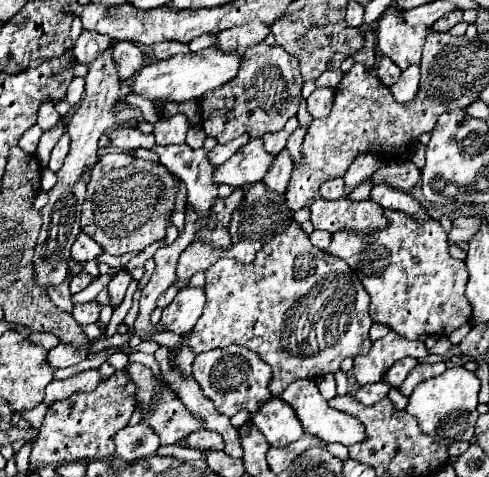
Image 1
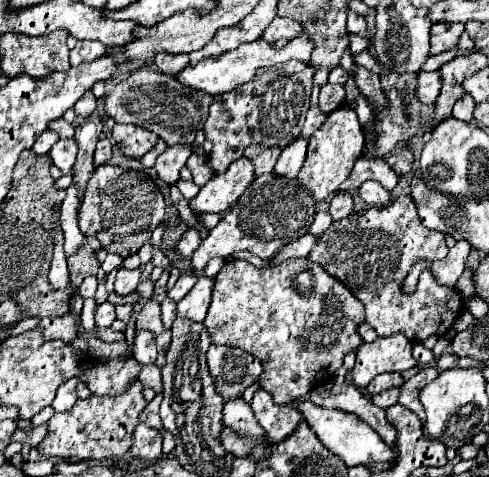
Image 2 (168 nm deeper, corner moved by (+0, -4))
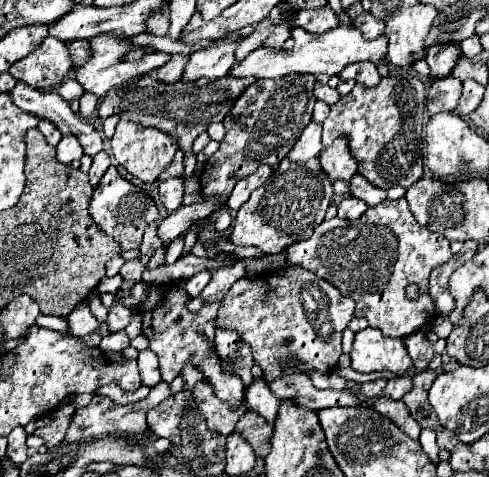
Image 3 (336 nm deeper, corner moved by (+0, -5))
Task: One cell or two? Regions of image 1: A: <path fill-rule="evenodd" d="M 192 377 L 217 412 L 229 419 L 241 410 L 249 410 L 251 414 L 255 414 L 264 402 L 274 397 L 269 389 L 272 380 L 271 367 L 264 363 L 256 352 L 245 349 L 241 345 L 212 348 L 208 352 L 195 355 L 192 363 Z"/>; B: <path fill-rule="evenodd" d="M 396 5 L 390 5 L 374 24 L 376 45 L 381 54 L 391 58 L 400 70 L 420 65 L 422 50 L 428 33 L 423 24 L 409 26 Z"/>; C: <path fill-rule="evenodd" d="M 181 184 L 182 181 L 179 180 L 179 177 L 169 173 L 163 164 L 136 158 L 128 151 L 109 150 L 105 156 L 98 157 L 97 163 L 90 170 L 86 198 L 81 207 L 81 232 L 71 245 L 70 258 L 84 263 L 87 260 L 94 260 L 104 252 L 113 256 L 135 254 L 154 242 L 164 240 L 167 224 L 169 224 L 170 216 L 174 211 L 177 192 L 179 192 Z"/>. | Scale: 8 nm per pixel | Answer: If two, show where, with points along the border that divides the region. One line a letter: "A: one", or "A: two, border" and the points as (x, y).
A: one
B: one
C: two, border (81, 231), (87, 233), (101, 247), (103, 252)

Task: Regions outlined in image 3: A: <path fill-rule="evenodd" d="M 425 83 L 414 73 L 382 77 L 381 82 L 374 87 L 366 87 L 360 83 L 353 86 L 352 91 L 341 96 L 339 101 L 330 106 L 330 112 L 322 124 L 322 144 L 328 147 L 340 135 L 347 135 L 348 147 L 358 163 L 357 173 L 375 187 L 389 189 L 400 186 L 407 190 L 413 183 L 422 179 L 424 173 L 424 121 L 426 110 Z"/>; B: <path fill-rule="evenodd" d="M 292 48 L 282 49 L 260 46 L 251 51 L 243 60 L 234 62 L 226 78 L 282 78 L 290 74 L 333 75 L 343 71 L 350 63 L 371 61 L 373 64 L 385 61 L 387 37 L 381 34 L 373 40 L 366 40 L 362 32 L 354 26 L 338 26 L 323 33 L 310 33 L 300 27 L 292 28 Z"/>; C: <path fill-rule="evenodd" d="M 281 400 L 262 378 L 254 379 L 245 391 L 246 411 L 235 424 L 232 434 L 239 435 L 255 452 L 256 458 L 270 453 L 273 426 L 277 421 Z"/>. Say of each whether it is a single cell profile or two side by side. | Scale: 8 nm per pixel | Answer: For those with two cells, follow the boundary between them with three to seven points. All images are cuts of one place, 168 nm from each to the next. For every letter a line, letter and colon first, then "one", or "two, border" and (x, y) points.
A: one
B: one
C: two, border (248, 410), (250, 409), (259, 414), (272, 426)

